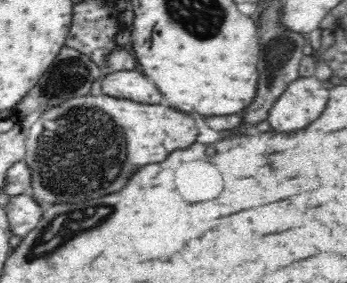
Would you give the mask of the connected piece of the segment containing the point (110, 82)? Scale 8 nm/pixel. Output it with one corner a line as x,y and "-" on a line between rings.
139,69
114,71
104,76
102,94
111,98
130,99
136,103
162,103
162,92

